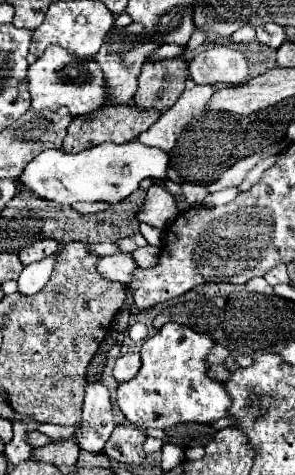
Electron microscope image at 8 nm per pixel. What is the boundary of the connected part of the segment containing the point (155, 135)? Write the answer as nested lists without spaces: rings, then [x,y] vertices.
[[[196,85],[192,89],[184,89],[176,105],[170,107],[164,115],[160,115],[160,119],[150,129],[140,133],[138,141],[142,141],[144,145],[160,147],[164,153],[168,153],[176,145],[182,129],[192,121],[192,117],[204,111],[212,95],[214,87],[210,85]]]

